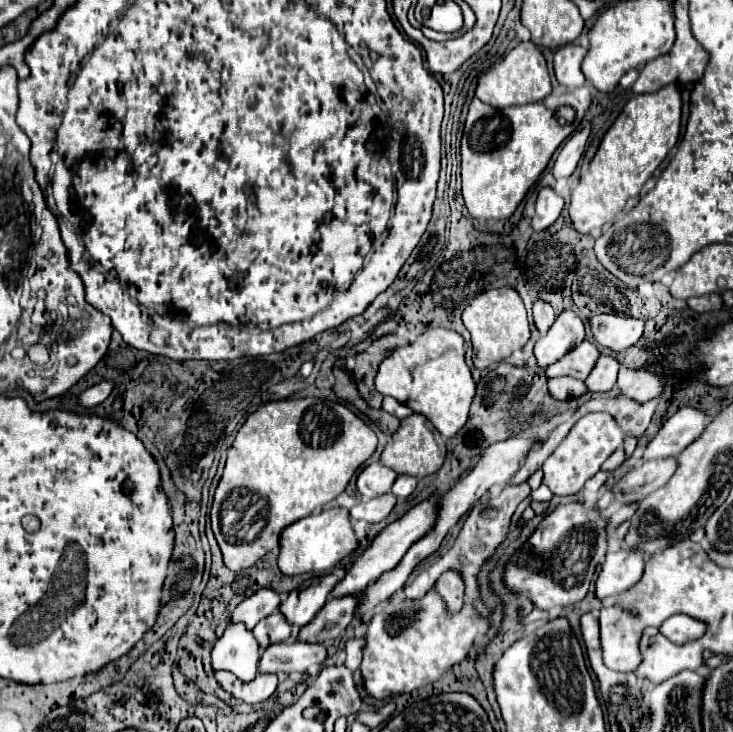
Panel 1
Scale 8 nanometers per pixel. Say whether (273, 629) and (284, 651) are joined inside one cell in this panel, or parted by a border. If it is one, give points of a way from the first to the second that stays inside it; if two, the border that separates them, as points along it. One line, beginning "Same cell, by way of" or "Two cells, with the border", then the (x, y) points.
Two cells, with the border (263, 650), (265, 648), (268, 648), (270, 645), (279, 642), (286, 642), (291, 639)

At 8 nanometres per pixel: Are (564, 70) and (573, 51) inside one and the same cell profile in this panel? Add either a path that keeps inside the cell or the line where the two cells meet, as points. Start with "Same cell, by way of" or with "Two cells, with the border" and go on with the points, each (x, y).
Same cell, by way of (572, 61)

